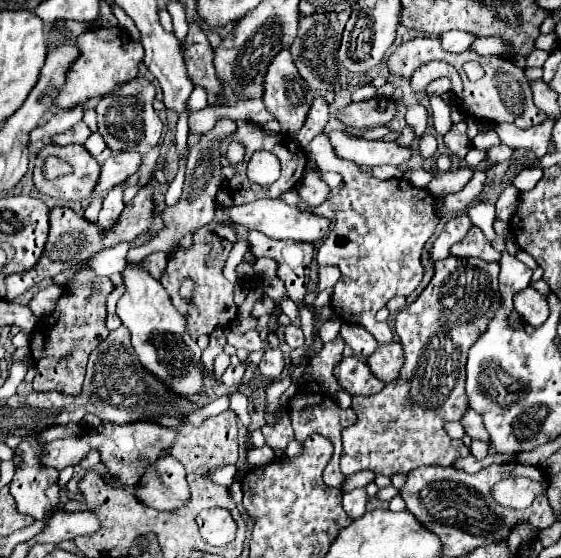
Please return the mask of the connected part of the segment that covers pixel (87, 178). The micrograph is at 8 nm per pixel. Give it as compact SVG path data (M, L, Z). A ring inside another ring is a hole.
M47 144L37 152L33 182L35 182L37 190L43 194L55 196L59 200L87 200L93 196L93 188L95 188L97 180L99 180L99 164L83 146ZM49 154L67 160L73 166L73 174L61 176L55 180L47 180L43 176L43 162Z

